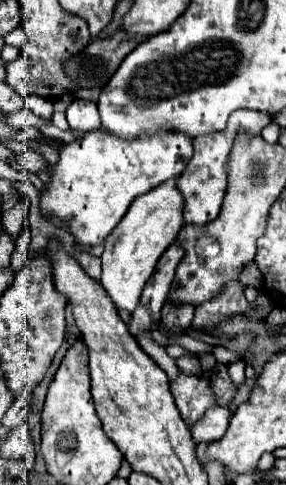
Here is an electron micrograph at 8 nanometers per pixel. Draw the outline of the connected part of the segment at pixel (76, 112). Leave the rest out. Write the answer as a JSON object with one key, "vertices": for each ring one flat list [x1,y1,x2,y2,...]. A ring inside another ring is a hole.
{"vertices":[[74,99,66,109,66,119,73,130,88,132,100,127,96,103,88,99]]}

